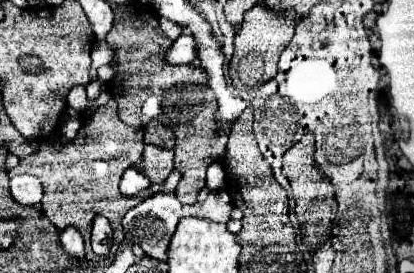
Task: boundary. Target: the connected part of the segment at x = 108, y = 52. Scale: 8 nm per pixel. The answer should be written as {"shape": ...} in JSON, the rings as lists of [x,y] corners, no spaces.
{"shape":[[[100,41],[100,43],[94,47],[94,51],[92,51],[90,80],[98,79],[97,69],[101,66],[108,65],[112,57],[114,57],[114,51],[106,45],[106,41]]]}

